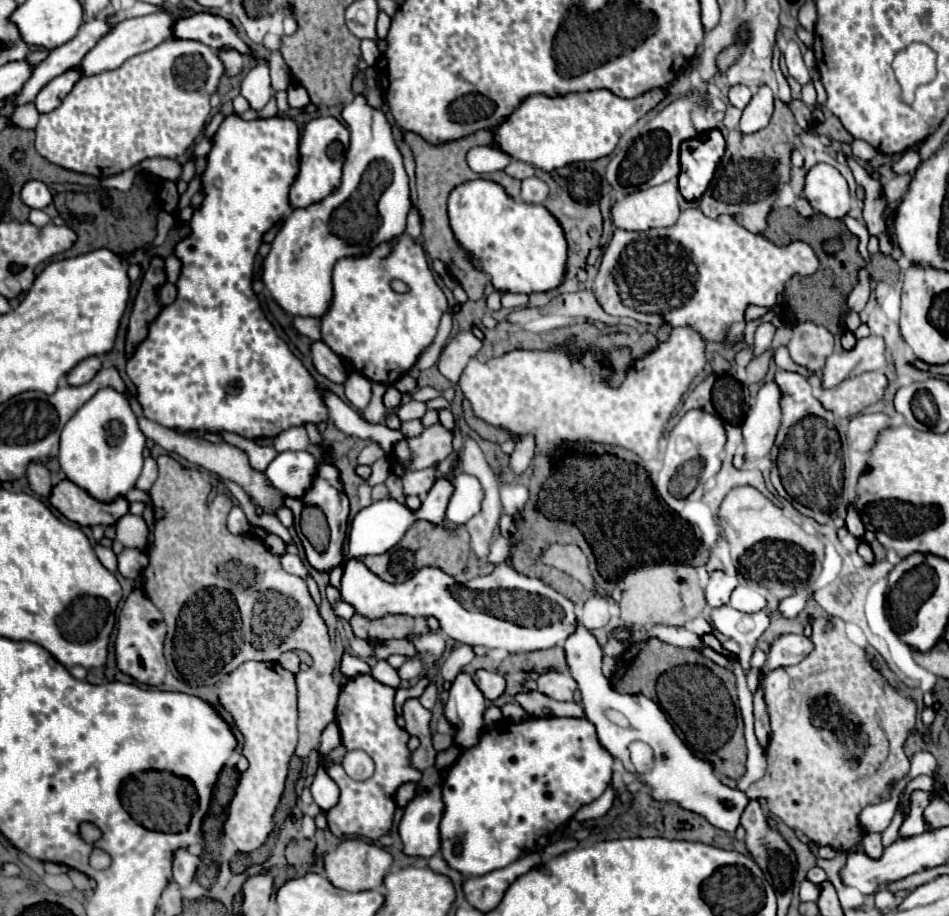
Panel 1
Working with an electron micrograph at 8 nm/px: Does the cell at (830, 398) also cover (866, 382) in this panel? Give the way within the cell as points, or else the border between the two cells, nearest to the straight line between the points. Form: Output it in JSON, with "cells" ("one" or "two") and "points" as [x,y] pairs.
{"cells":"one","points":[[847,387]]}

